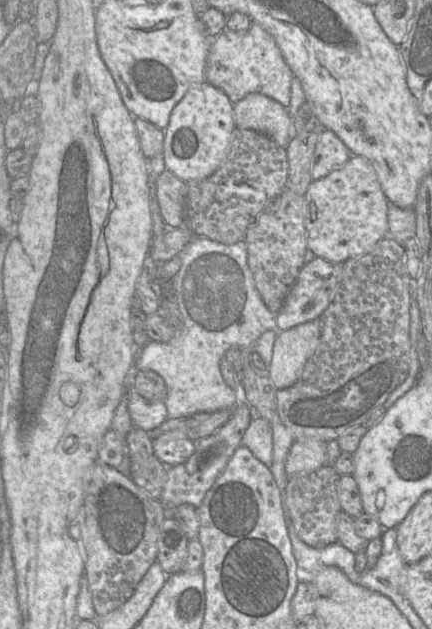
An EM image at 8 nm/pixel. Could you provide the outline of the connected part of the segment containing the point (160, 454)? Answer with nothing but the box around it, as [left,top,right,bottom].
[153,432,196,466]

